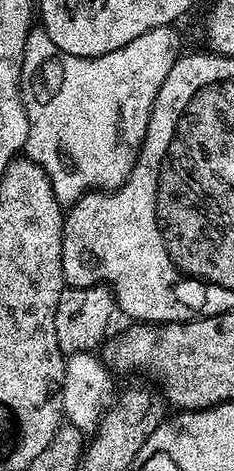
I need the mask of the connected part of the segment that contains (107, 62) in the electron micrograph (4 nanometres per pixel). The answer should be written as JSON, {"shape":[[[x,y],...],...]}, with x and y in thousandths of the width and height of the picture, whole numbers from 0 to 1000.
{"shape":[[[744,53],[667,57],[650,66],[615,66],[615,74],[581,74],[581,83],[564,83],[564,91],[530,91],[530,100],[402,117],[402,206],[231,206],[231,214],[197,214],[197,223],[145,206],[145,223],[128,223],[128,231],[145,231],[145,248],[162,248],[162,257],[145,257],[145,282],[120,278],[103,325],[214,374],[231,420],[252,435],[321,435],[389,406],[483,406],[551,380],[564,355],[590,344],[607,299],[624,293],[658,212],[752,127],[752,64]]]}

